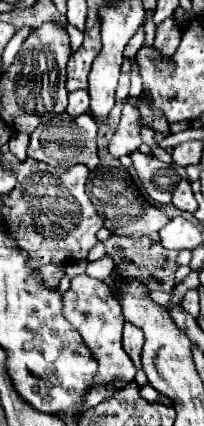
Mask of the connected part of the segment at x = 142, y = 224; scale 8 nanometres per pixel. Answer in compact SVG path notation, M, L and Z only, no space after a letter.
M117 103L111 111L111 117L105 121L105 125L103 123L99 125L99 135L97 135L99 165L95 171L89 173L85 187L87 187L87 195L89 195L91 203L95 205L99 217L103 217L103 223L111 233L115 233L115 235L151 235L151 233L161 231L163 225L167 225L169 217L141 195L141 191L139 191L137 183L131 179L129 171L119 163L119 159L111 157L111 153L107 149L107 145L115 133L115 127L119 125L119 119L121 119L121 107L123 107L123 103Z

